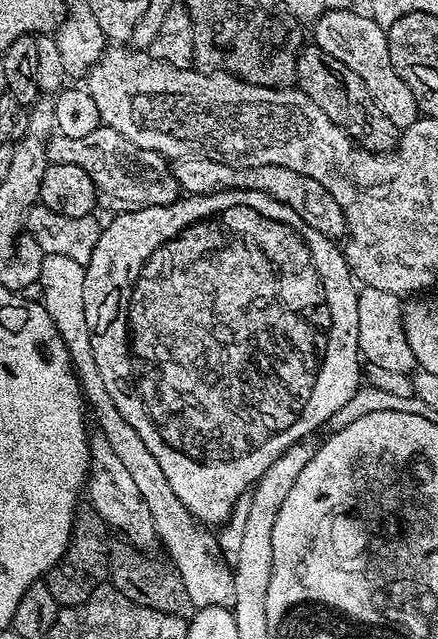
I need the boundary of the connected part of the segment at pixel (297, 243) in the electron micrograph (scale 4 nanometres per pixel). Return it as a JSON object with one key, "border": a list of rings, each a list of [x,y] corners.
{"border":[[[228,189],[222,192],[215,192],[209,198],[210,206],[197,213],[190,209],[190,205],[181,199],[175,199],[169,205],[143,205],[141,207],[130,207],[119,217],[114,217],[110,222],[105,222],[100,239],[92,251],[90,260],[86,265],[86,274],[84,275],[84,319],[88,323],[88,331],[92,339],[92,356],[96,359],[96,367],[100,367],[100,375],[104,379],[104,387],[108,387],[108,395],[112,395],[112,403],[116,403],[116,408],[120,410],[120,415],[132,423],[132,428],[136,430],[136,435],[144,439],[148,451],[152,451],[152,456],[156,458],[156,463],[160,463],[164,476],[168,479],[168,484],[172,491],[176,491],[176,499],[188,507],[188,511],[197,519],[198,522],[207,527],[218,527],[223,523],[229,522],[230,512],[234,509],[234,504],[238,500],[247,496],[248,490],[258,484],[258,480],[272,467],[272,463],[288,447],[292,447],[297,441],[309,438],[310,433],[314,433],[318,428],[325,426],[332,415],[336,414],[343,401],[351,399],[355,395],[359,386],[363,384],[363,366],[360,364],[360,354],[358,351],[358,295],[356,282],[348,266],[346,266],[346,254],[341,248],[338,249],[331,238],[326,237],[315,227],[309,226],[305,219],[301,217],[290,206],[278,202],[276,198],[270,197],[259,190],[248,189]]]}

